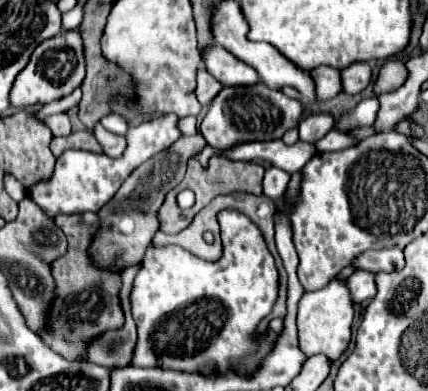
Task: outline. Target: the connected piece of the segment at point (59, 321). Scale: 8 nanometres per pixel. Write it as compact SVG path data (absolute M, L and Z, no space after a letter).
M95 213L63 215L55 217L55 224L61 228L69 239L69 251L65 257L53 263L53 277L57 283L57 307L51 309L49 325L53 331L51 337L45 337L45 343L51 345L65 359L81 361L85 359L83 341L91 341L95 335L105 329L119 329L125 321L119 291L121 291L121 271L109 271L95 267L89 257L89 245L99 231L99 217Z

